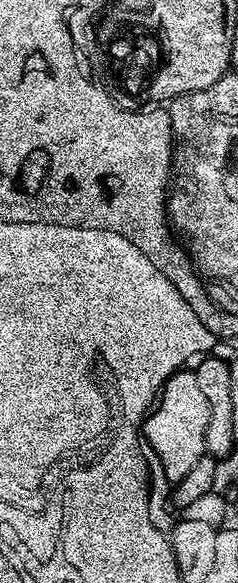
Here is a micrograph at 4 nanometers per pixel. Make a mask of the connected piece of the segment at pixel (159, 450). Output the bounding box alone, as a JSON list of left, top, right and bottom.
[141,371,209,484]

